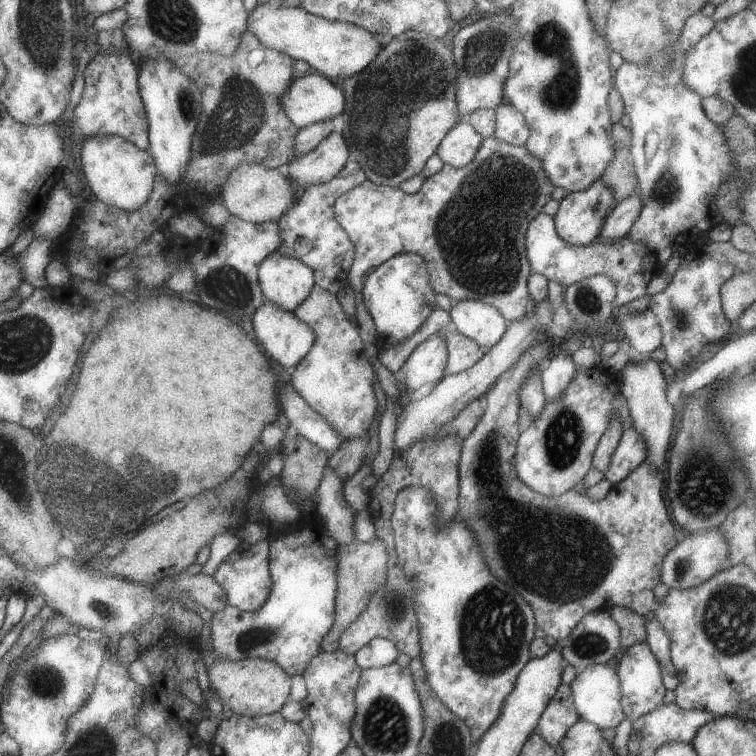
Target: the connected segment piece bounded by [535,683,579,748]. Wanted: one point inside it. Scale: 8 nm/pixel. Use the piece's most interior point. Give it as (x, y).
(560, 714)

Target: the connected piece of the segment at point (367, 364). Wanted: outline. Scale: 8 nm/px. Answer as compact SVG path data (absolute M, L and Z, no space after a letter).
M319 285L313 287L309 298L300 304L299 308L295 310L295 314L313 327L316 341L312 351L305 356L292 373L291 384L345 439L364 435L365 433L371 436L371 430L376 430L373 426L378 422L377 414L379 414L379 402L377 402L377 396L375 396L376 370L371 359L367 356L358 321L345 310L338 295L331 294Z

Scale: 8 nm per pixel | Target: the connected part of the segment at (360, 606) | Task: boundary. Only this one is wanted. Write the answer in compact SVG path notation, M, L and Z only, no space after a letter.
M379 536L368 543L357 540L350 545L340 546L336 623L332 631L321 642L323 651L335 652L340 649L343 633L368 609L376 590L388 581L389 559L385 541Z

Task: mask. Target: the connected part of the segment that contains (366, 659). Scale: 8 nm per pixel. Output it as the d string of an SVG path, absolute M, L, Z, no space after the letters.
M377 637L356 652L355 656L362 669L372 669L393 664L401 653L391 639Z

